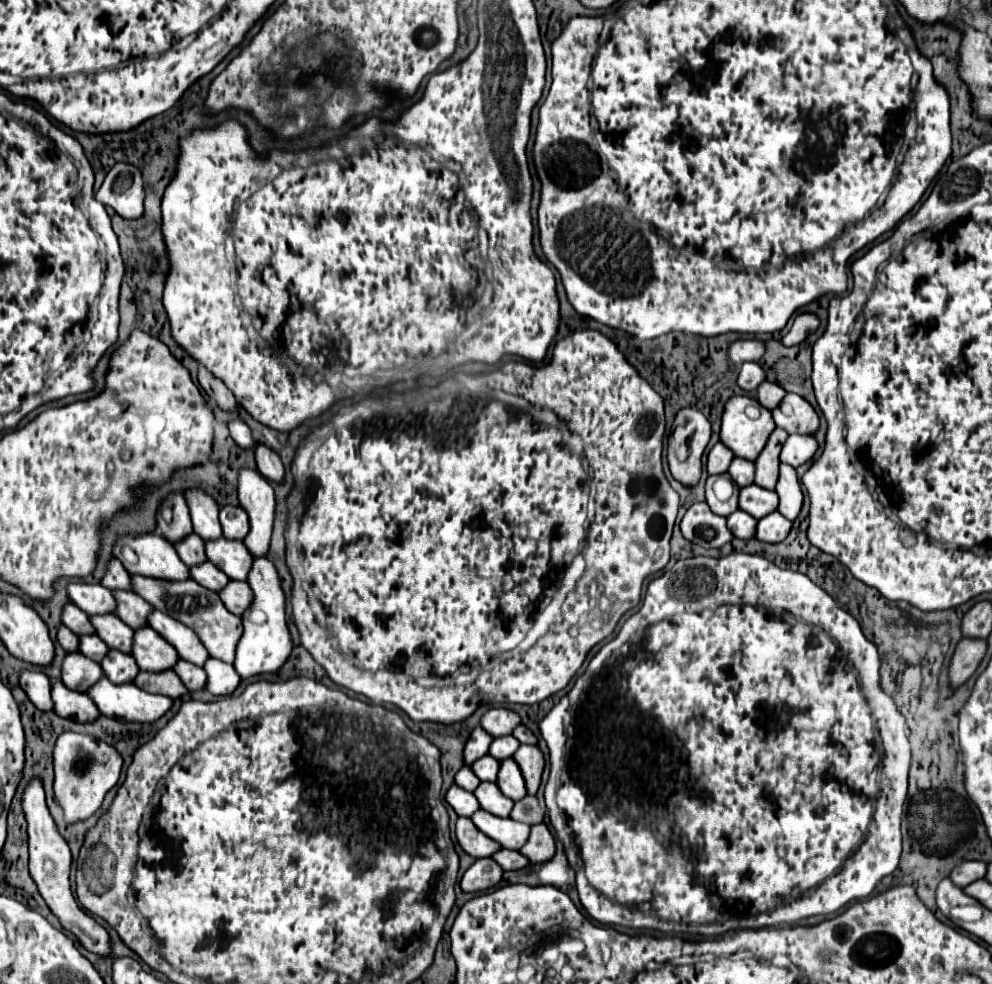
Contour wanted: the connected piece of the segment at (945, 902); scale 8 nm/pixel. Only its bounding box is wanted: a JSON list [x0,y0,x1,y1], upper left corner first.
[936,879,976,917]

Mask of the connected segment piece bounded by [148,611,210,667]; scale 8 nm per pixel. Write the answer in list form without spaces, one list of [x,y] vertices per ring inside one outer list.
[[[154,611],[148,619],[148,625],[154,631],[158,631],[168,643],[172,643],[184,661],[190,661],[198,667],[204,667],[210,653],[192,629],[188,629],[180,621],[174,621],[170,615],[166,615],[162,611]]]

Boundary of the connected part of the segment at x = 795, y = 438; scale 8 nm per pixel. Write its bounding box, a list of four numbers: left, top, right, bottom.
[780,435,818,467]

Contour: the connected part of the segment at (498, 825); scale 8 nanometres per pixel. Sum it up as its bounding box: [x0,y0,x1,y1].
[472,809,530,851]

